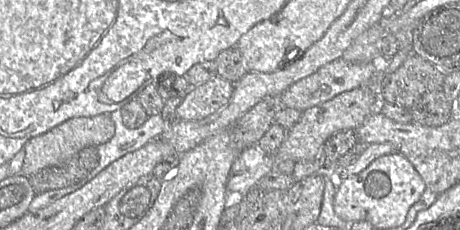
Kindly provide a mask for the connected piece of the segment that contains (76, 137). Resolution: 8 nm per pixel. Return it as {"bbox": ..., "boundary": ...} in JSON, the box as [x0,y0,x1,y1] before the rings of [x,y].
{"bbox":[22,114,115,177],"boundary":[[[110,114],[94,117],[75,117],[64,121],[49,131],[33,137],[25,145],[22,173],[28,177],[52,166],[64,166],[80,150],[108,142],[115,134],[115,125]]]}

